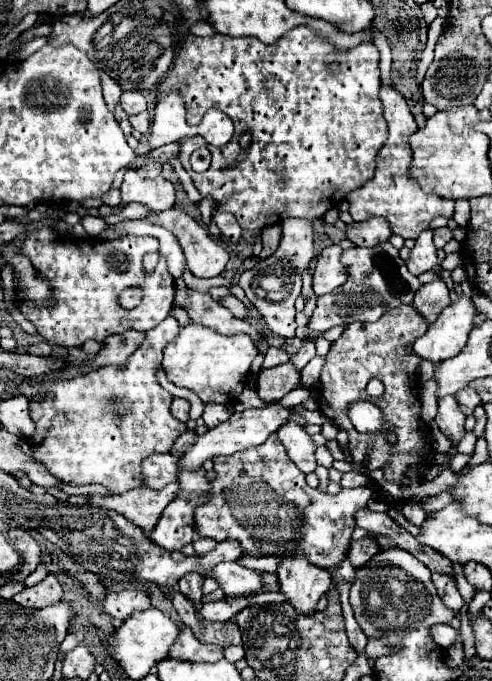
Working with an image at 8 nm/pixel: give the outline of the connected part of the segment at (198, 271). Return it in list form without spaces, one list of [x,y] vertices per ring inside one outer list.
[[[170,209],[170,211],[160,211],[160,213],[150,213],[148,217],[144,217],[146,223],[150,225],[162,225],[164,229],[172,231],[186,255],[188,261],[188,269],[196,275],[196,277],[216,277],[226,269],[228,263],[228,251],[224,251],[210,235],[206,235],[206,229],[200,227],[190,215],[186,215],[180,209]]]

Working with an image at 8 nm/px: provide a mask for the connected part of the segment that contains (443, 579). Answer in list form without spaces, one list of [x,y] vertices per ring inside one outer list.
[[[432,571],[432,583],[434,583],[434,587],[438,589],[438,595],[442,597],[442,601],[444,601],[450,609],[454,609],[454,611],[458,613],[458,611],[464,607],[464,599],[462,599],[462,595],[458,593],[458,589],[456,589],[456,579],[454,579],[452,575]]]

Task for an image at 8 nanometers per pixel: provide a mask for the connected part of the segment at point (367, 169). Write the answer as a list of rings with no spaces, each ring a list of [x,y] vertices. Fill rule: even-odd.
[[[294,27],[272,45],[264,45],[254,37],[186,37],[170,73],[166,73],[158,87],[158,97],[178,89],[186,101],[188,125],[200,125],[208,109],[218,109],[234,121],[234,137],[224,147],[208,145],[202,135],[180,141],[182,149],[178,159],[192,177],[196,189],[204,197],[212,197],[220,209],[232,213],[244,231],[264,229],[286,217],[324,217],[324,213],[350,191],[374,177],[376,155],[386,143],[388,127],[378,97],[378,59],[380,51],[372,43],[360,43],[354,49],[338,51],[316,37],[310,27]],[[244,131],[252,131],[252,145],[248,149],[242,149],[238,143]],[[198,147],[208,147],[212,153],[212,163],[204,173],[196,173],[190,167],[190,153]]]

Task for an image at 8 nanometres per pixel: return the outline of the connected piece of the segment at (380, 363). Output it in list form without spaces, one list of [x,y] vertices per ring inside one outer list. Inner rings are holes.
[[[402,305],[376,323],[350,323],[338,341],[332,343],[328,351],[328,361],[320,375],[320,411],[340,429],[344,429],[350,437],[350,453],[352,457],[370,455],[368,465],[358,463],[366,471],[384,471],[386,481],[394,481],[398,485],[410,485],[422,479],[422,469],[430,455],[430,433],[426,423],[422,421],[422,403],[420,403],[420,379],[418,379],[418,365],[422,361],[416,353],[406,353],[406,347],[412,345],[418,337],[422,337],[428,329],[428,323],[418,315],[412,305]],[[370,379],[380,379],[384,383],[382,397],[370,397],[366,393],[366,383]],[[354,401],[370,401],[378,405],[392,429],[398,435],[398,441],[392,445],[382,435],[358,433],[348,417],[348,407]]]

